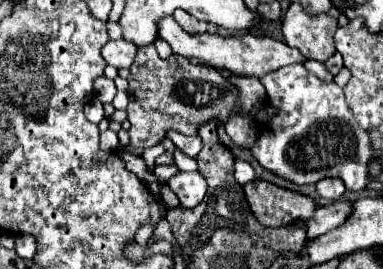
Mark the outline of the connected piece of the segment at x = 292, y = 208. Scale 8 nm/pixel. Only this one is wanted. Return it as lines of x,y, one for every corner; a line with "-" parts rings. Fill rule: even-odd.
262,179
246,183
244,193
258,223
264,227
284,227
296,219
312,219
318,207
312,197

